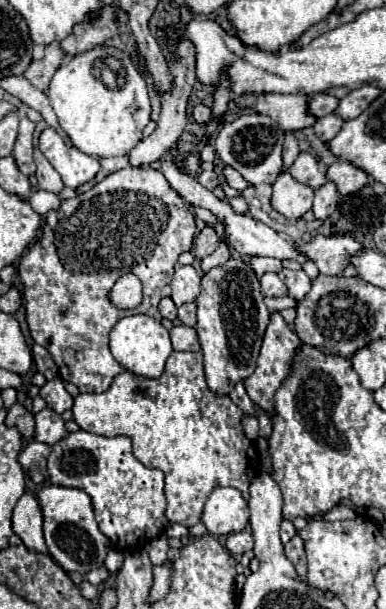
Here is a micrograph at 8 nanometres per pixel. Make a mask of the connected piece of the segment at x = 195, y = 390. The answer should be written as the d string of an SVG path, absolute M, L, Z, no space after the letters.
M173 351L167 359L167 367L161 377L149 379L131 371L119 373L105 393L81 393L73 405L75 423L103 437L125 435L133 441L135 457L153 469L165 473L165 495L167 495L167 519L185 527L199 523L199 513L215 487L235 487L245 499L249 499L249 485L259 475L259 457L253 441L243 433L243 411L227 397L213 393L205 383L203 355L201 353L179 353Z

